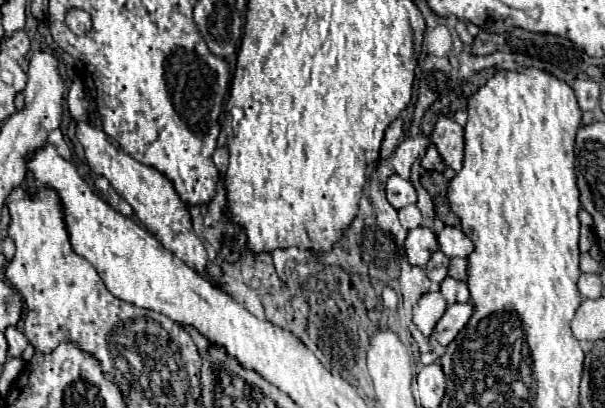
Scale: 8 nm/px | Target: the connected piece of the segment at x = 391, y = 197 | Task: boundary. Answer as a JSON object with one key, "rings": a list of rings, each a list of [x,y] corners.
{"rings":[[[393,174],[387,180],[387,200],[395,210],[401,210],[407,204],[417,204],[417,194],[415,188],[411,186],[409,180],[403,180],[401,176]]]}

